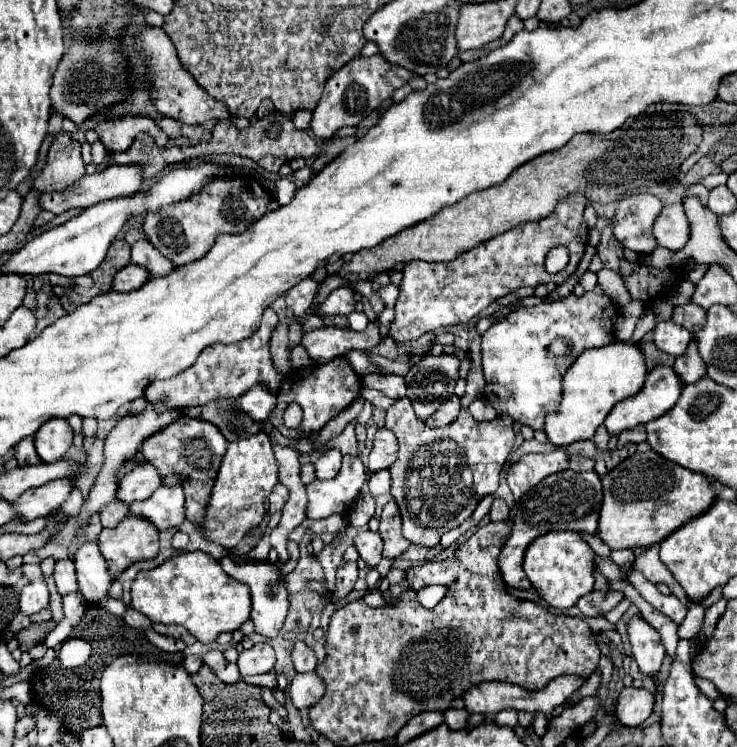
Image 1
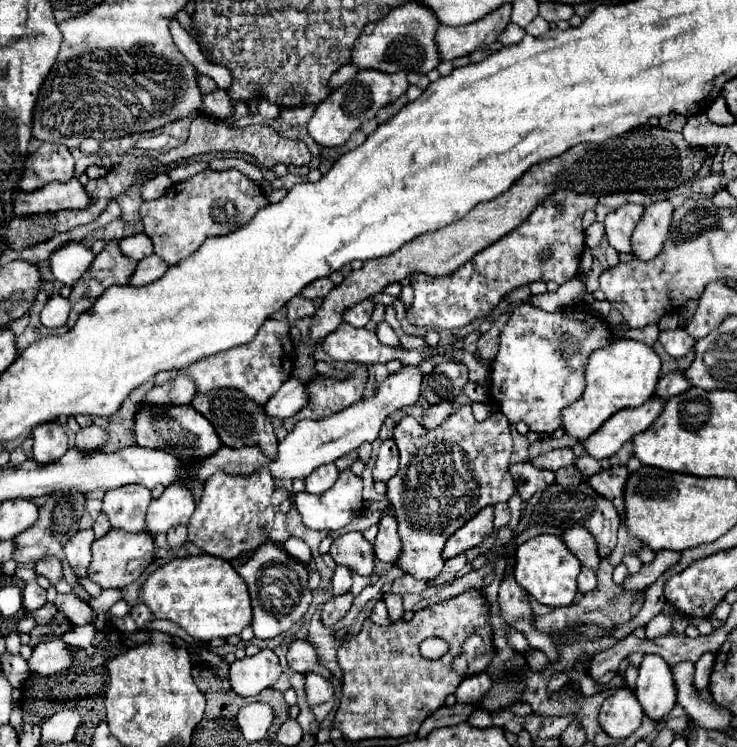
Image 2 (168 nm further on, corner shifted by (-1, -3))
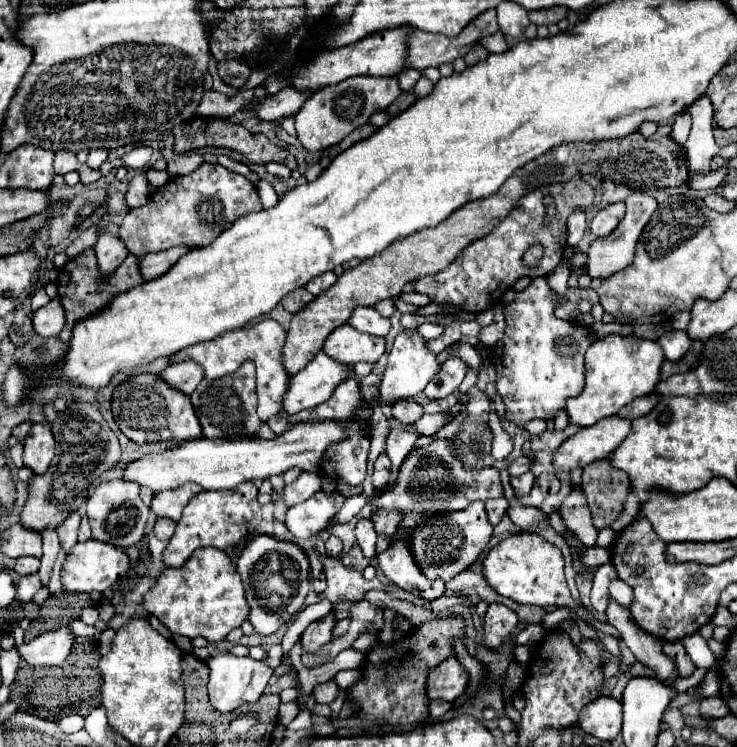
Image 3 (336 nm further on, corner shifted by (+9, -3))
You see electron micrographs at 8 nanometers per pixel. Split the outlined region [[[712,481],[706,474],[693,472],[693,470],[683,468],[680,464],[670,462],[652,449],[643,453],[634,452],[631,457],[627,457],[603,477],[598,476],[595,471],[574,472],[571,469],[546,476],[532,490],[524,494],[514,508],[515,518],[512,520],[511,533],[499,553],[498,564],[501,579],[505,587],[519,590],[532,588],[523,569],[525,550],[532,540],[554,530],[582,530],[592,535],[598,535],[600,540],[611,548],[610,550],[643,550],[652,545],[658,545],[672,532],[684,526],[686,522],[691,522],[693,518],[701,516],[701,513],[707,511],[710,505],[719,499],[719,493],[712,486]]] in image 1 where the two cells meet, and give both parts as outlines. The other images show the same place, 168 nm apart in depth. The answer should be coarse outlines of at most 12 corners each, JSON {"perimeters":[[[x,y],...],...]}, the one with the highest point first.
{"perimeters":[[[654,450],[601,477],[598,537],[658,545],[719,499]],[[595,471],[546,476],[517,502],[499,553],[505,587],[532,588],[525,550],[542,534],[598,535]]]}

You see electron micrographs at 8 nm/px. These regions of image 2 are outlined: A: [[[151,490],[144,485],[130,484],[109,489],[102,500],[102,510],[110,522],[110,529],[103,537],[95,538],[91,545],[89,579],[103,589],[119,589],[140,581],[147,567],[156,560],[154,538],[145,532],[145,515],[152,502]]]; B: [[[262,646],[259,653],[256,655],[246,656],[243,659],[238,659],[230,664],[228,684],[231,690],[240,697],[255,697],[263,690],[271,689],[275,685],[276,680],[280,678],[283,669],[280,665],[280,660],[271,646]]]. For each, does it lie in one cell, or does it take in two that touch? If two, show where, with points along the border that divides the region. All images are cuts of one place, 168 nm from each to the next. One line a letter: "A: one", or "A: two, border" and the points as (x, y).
A: two, border (113, 528), (119, 528), (127, 532), (144, 532)
B: one

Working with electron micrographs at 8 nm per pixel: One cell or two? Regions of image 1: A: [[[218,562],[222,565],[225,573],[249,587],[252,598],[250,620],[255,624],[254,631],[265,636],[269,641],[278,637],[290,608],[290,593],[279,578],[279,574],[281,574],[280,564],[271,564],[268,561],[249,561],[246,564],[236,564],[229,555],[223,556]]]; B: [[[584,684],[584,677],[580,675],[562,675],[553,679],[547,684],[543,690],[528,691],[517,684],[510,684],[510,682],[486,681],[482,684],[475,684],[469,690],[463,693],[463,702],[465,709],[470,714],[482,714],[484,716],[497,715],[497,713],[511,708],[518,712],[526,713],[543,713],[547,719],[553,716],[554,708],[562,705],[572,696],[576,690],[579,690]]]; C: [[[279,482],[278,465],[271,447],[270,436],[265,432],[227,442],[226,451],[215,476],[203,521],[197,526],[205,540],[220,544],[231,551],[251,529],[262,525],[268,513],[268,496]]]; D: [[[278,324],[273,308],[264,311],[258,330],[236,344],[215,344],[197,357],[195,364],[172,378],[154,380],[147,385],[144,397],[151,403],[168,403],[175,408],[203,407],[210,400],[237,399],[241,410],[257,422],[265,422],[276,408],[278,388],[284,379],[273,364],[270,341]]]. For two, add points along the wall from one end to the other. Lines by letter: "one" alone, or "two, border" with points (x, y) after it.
A: one
B: one
C: one
D: two, border (275, 393), (263, 384), (256, 384), (237, 399)

